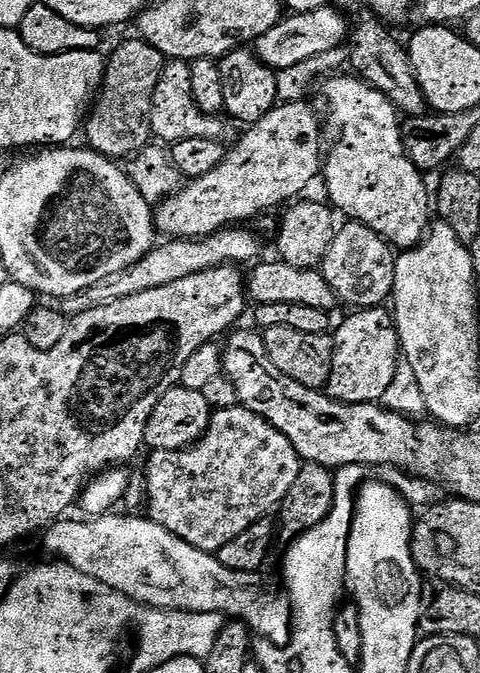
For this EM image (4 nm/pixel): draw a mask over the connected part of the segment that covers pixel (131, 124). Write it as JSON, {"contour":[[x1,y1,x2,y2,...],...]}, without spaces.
{"contour":[[133,38,116,48,114,55,123,65,127,65,129,70,132,65,144,68,135,68,128,74,120,74,120,80,110,80,110,86,114,90,106,90,102,108,98,110,92,124,84,124,84,134,87,147,92,151,109,159,122,160,134,156,151,143,153,133,150,116,155,103,154,88,165,67,166,59,158,50,139,38]]}

